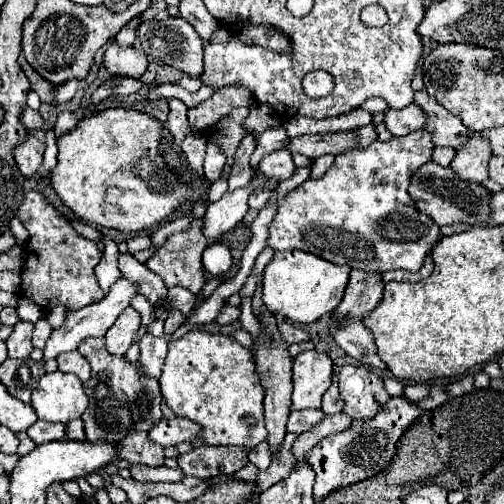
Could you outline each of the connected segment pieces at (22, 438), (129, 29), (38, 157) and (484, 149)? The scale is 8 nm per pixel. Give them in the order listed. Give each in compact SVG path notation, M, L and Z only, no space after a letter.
M19 432L16 434L20 442L17 451L19 455L25 456L36 448L36 444L29 438L26 432Z
M133 18L119 34L117 34L117 38L115 38L115 42L119 44L119 46L123 46L123 48L133 48L133 42L135 42L135 28L139 26L139 18Z
M29 134L27 140L15 148L15 152L13 152L15 162L25 178L31 178L37 172L37 168L41 166L43 150L45 150L45 144L39 142L33 134Z
M473 136L469 138L469 142L457 152L451 170L469 182L483 182L487 180L487 172L485 166L489 166L489 158L491 158L491 150L489 144L485 142L485 138L481 136Z

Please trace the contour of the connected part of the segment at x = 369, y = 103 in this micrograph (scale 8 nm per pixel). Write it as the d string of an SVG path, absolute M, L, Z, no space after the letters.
M369 98L369 100L365 100L365 104L361 104L361 108L369 114L377 114L377 112L387 110L387 102L381 100L381 98Z

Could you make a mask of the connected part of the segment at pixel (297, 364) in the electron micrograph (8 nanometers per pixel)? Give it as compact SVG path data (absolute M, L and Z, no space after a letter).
M305 350L293 360L291 410L321 408L321 398L331 386L333 362L327 354Z

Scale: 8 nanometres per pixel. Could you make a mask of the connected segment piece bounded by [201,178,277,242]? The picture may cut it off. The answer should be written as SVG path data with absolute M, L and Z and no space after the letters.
M253 178L247 188L227 192L221 200L209 204L207 212L203 216L203 228L201 228L203 236L207 240L211 240L211 242L217 242L217 238L221 234L225 234L233 226L237 226L243 220L243 216L247 214L247 210L249 210L249 206L247 206L249 194L255 188L261 188L261 186L269 186L269 190L275 190L277 182L273 182L271 178L263 178L263 180Z

